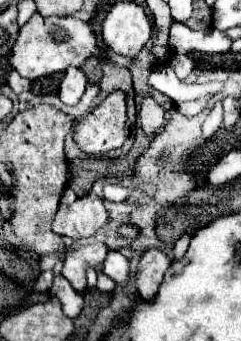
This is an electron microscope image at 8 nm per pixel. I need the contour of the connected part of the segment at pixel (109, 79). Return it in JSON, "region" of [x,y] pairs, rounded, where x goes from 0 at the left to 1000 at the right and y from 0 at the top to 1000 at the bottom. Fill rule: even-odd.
{"region":[[[440,185],[432,191],[432,226],[423,226],[415,255],[423,255],[423,273],[407,279],[407,290],[415,284],[440,284],[456,267],[506,261],[523,273],[531,326],[539,331],[564,331],[564,320],[556,320],[556,255],[548,255],[548,214],[539,214],[539,202],[498,196],[498,191]]]}

